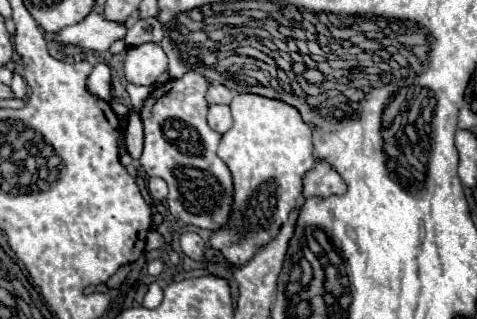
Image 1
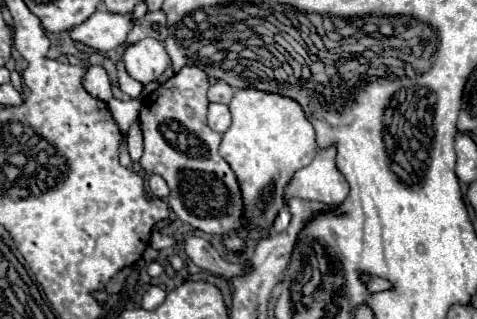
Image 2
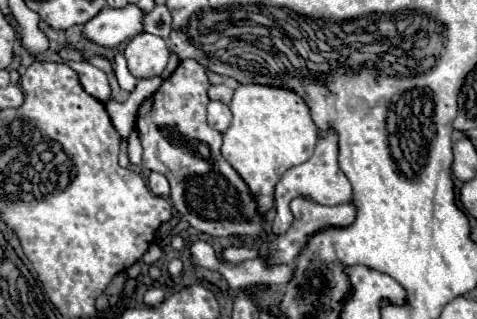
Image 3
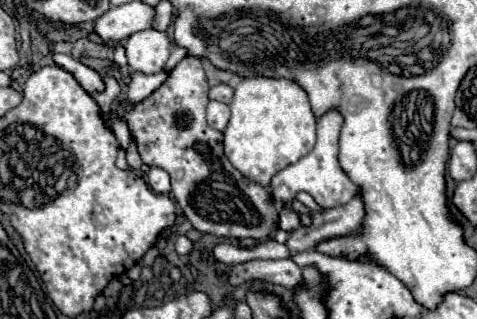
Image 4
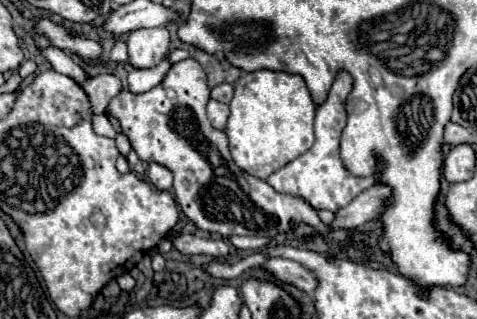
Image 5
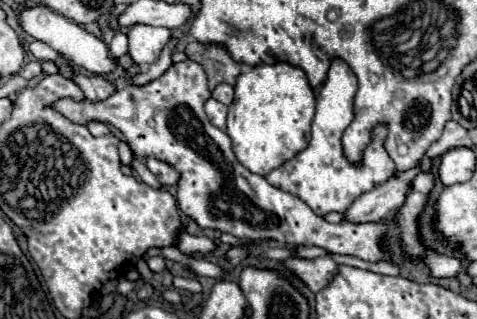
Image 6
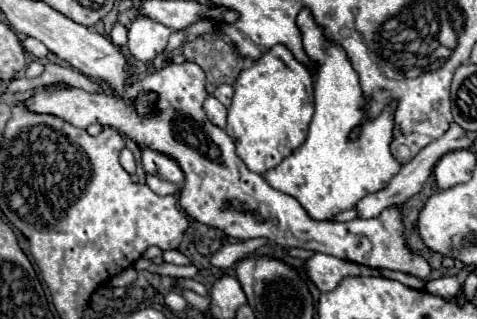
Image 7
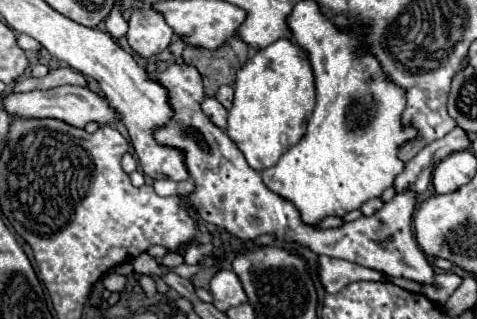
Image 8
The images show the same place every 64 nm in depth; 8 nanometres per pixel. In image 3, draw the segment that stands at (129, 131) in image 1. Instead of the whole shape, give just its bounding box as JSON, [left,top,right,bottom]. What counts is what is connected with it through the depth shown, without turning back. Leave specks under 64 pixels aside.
[128,130,142,166]

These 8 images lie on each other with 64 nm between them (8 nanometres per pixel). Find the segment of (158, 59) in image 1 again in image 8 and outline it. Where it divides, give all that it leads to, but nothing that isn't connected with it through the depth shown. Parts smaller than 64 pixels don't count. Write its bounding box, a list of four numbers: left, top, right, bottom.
[128,6,174,58]

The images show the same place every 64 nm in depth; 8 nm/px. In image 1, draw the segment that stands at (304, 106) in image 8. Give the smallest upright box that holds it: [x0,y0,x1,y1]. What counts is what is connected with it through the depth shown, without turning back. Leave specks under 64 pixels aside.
[210,94,314,266]

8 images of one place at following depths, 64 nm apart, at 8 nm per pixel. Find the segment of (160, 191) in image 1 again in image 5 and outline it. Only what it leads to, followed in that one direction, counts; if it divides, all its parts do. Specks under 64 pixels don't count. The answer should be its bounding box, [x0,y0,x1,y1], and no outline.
[148,162,174,190]

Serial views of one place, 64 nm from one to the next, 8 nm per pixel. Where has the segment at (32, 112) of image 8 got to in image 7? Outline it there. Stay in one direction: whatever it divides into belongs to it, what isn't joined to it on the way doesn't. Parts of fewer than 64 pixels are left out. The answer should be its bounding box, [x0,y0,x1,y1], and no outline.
[22,58,430,280]

